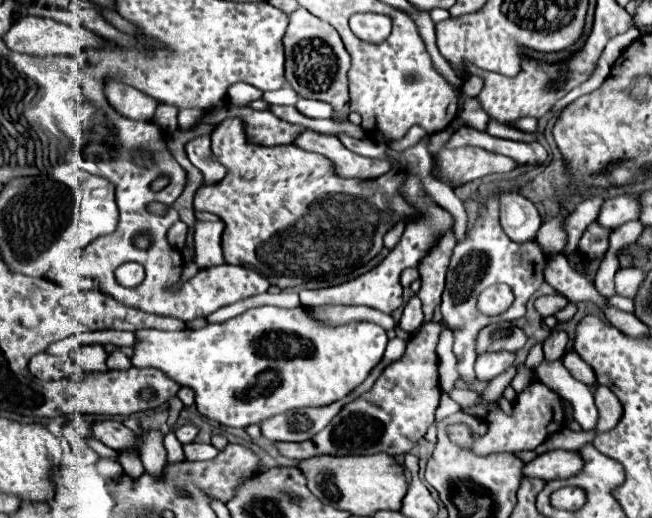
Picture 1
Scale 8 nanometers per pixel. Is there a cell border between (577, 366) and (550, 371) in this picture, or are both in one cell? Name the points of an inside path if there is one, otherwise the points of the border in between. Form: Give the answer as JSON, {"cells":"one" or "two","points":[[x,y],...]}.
{"cells":"two","points":[[561,360],[562,364],[568,369],[568,372],[571,372],[571,375],[576,380],[587,384],[593,389]]}

